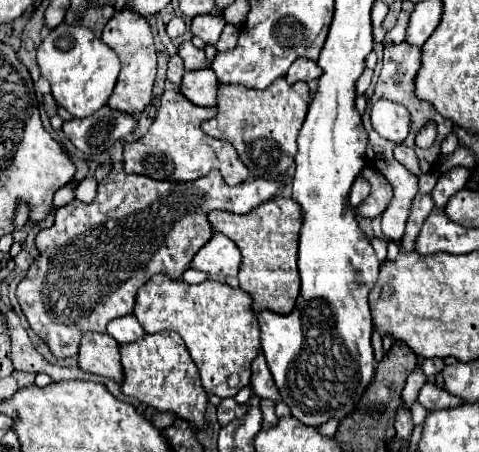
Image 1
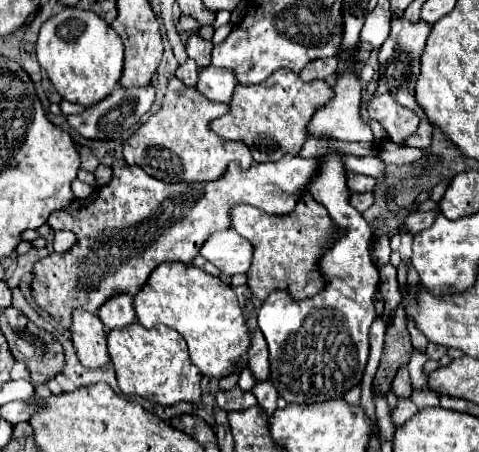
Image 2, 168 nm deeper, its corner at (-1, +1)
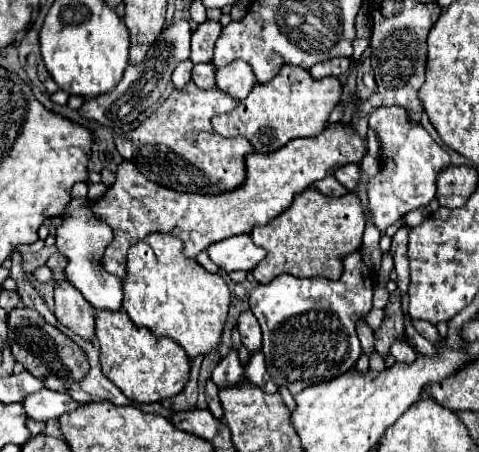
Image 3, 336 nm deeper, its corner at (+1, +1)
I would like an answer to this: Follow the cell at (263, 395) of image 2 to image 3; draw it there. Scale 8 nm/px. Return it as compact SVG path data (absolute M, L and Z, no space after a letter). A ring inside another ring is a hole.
M254 353L254 355L250 357L250 361L248 361L248 365L244 367L244 371L246 371L246 379L248 379L252 385L260 387L264 393L274 393L274 391L278 391L278 387L272 383L272 379L270 379L270 375L268 375L268 371L266 371L262 353Z

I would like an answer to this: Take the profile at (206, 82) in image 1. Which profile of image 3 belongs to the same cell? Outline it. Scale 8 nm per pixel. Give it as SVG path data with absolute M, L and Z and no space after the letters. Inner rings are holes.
M234 61L226 67L216 69L216 87L232 99L242 101L250 93L254 83L254 73L250 71L250 65L246 61Z

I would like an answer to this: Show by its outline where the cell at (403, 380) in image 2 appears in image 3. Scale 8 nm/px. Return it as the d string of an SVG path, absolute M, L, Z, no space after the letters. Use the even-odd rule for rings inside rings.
M402 341L402 343L394 343L392 345L392 355L396 357L396 361L398 363L414 363L416 361L416 351L406 343L406 341Z

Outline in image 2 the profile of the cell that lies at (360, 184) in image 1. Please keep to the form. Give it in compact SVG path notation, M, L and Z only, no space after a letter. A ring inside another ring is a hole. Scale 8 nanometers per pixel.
M348 173L348 189L356 191L356 193L366 193L372 191L374 187L374 177L368 175L358 175L358 173Z

